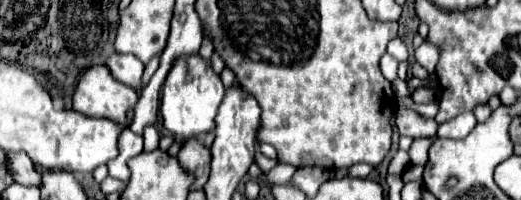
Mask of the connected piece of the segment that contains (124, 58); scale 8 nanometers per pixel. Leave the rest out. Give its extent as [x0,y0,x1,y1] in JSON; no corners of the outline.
[105,52,145,90]

